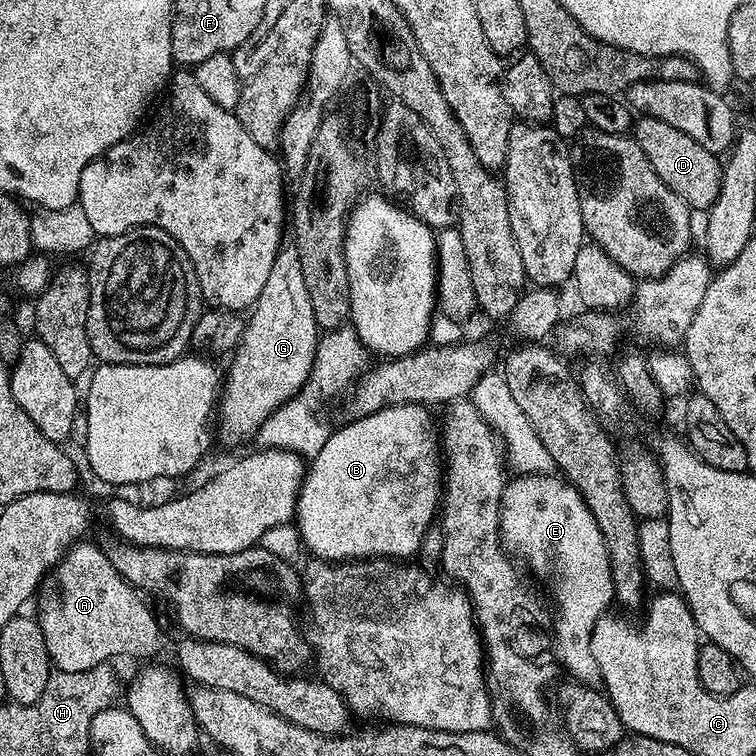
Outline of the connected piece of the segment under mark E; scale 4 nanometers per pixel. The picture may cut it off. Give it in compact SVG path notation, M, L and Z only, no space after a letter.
M522 474L519 475L516 480L512 479L505 485L504 494L500 497L500 510L498 513L498 523L500 525L500 538L503 547L507 549L513 557L522 559L528 563L528 568L541 580L542 583L548 584L548 592L552 595L552 600L556 603L556 612L554 608L554 628L556 624L556 640L560 643L560 652L564 655L564 664L568 667L568 672L572 676L577 676L577 681L588 682L591 676L597 675L598 669L592 652L588 648L590 646L590 638L592 637L592 631L594 626L600 620L600 617L605 615L609 611L608 607L613 607L614 604L614 593L612 590L612 567L610 566L610 558L608 557L608 551L606 550L606 542L602 538L602 530L598 530L598 522L594 518L592 511L586 506L586 502L580 496L580 491L569 484L567 480L561 478L556 474L549 474L547 476L538 476L535 474Z

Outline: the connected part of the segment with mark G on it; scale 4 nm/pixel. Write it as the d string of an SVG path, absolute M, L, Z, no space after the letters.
M294 246L281 247L280 253L274 258L270 275L266 278L266 286L262 286L262 294L258 294L250 315L247 317L240 344L231 353L232 365L228 372L226 368L226 379L218 401L218 440L232 448L246 443L251 436L253 439L270 418L270 414L295 398L314 375L317 365L316 350L322 339L322 332L315 322L302 272L302 261L298 259L298 250Z

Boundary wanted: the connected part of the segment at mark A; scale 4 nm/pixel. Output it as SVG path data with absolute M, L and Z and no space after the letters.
M77 542L65 551L58 565L60 596L50 597L38 613L53 669L85 672L101 667L111 656L133 656L136 660L144 660L140 662L159 657L156 655L164 640L160 637L160 624L155 614L144 605L145 597L114 570L99 543L88 543Z

